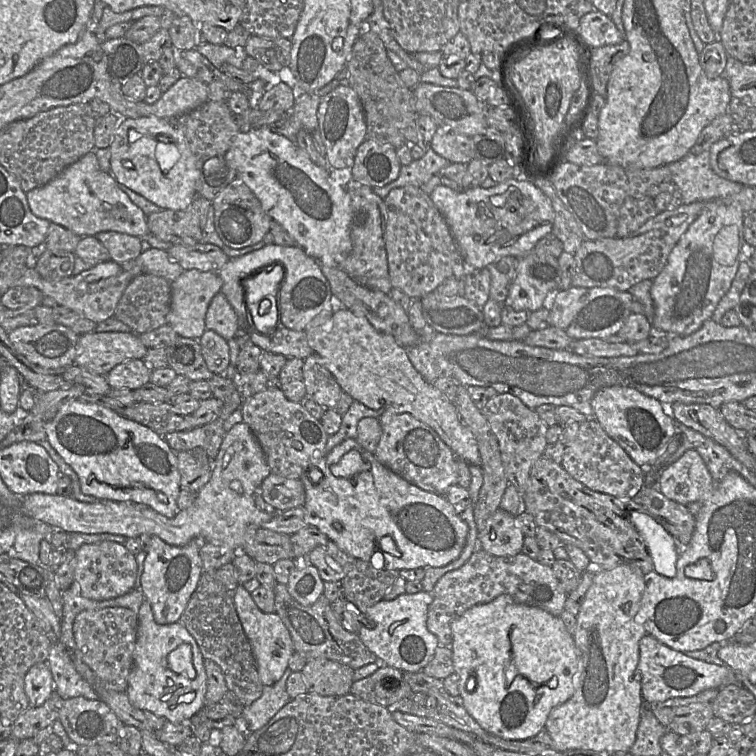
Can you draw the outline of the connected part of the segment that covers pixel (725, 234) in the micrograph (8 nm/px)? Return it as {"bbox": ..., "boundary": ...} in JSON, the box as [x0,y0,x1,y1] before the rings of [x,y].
{"bbox":[650,200,753,336],"boundary":[[[721,200],[706,202],[706,206],[681,236],[671,251],[667,263],[660,274],[653,279],[650,294],[654,303],[652,328],[668,335],[687,336],[697,331],[702,324],[712,319],[712,315],[722,297],[729,291],[741,260],[747,260],[753,248],[744,240],[743,210]]]}

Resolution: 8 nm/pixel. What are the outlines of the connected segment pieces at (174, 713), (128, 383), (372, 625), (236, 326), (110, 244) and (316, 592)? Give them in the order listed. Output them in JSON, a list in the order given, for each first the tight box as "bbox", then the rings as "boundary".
[{"bbox":[125,601,207,724],"boundary":[[[143,601],[138,613],[137,640],[133,666],[125,693],[130,703],[174,724],[187,723],[204,705],[207,677],[204,658],[195,639],[180,623],[156,623],[148,601]]]},{"bbox":[106,359,152,390],"boundary":[[[143,359],[120,363],[106,374],[110,388],[137,390],[151,380],[152,368]]]},{"bbox":[357,591,439,673],"boundary":[[[421,591],[402,594],[394,600],[381,600],[368,608],[362,616],[362,626],[357,632],[363,644],[386,663],[403,673],[414,673],[422,669],[433,658],[439,642],[427,629],[427,610],[432,603],[431,593]]]},{"bbox":[205,292,241,341],"boundary":[[[222,292],[212,298],[206,313],[205,326],[206,329],[215,331],[227,341],[241,332],[241,320]]]},{"bbox":[95,231,142,263],"boundary":[[[105,231],[95,236],[108,250],[110,260],[125,263],[135,260],[142,252],[142,239],[129,234]]]},{"bbox":[286,559,324,605],"boundary":[[[305,559],[297,562],[286,584],[289,594],[301,605],[313,605],[324,591],[324,581],[317,568]]]}]

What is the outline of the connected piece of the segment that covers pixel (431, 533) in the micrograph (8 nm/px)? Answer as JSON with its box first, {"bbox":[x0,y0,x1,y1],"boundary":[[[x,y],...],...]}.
{"bbox":[300,439,468,569],"boundary":[[[346,439],[326,452],[302,474],[300,481],[305,488],[302,508],[306,524],[317,528],[350,557],[377,569],[443,567],[456,560],[466,545],[468,525],[444,495],[425,491],[389,470],[356,439]]]}

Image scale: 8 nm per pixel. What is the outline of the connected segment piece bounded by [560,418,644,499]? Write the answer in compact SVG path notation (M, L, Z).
M594 418L581 423L576 438L565 443L560 465L587 488L614 497L633 499L644 487L643 469L608 436Z

